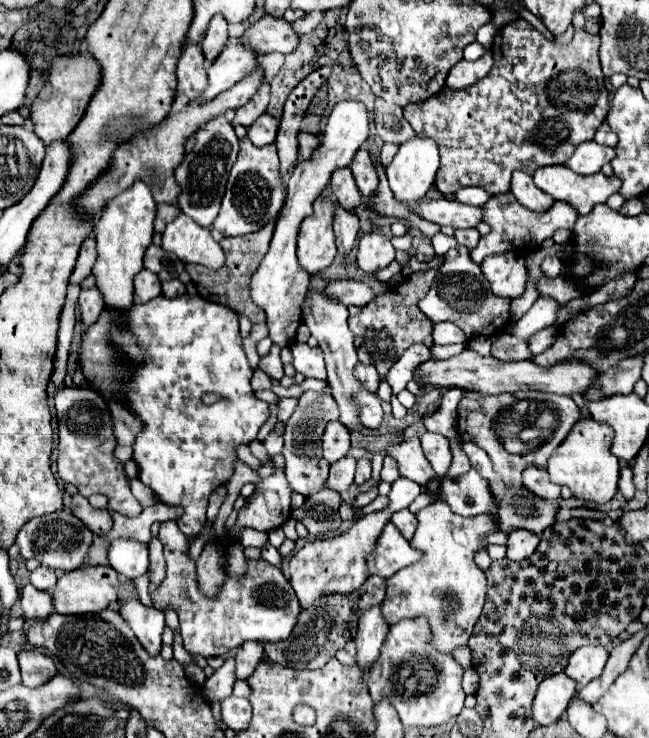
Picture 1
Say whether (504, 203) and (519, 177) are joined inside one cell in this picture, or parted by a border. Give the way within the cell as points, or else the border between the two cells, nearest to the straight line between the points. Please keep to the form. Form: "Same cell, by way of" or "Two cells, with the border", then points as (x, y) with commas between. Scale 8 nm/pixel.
Two cells, with the border (511, 191), (516, 200), (522, 206), (528, 207), (532, 212), (546, 212), (546, 210), (552, 208), (555, 201)

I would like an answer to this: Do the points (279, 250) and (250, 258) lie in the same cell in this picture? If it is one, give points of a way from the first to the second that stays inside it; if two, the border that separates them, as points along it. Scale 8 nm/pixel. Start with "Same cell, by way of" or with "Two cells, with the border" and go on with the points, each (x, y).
Two cells, with the border (265, 323), (266, 313), (251, 297), (251, 279), (262, 263), (264, 256), (268, 253), (275, 228), (274, 222)

